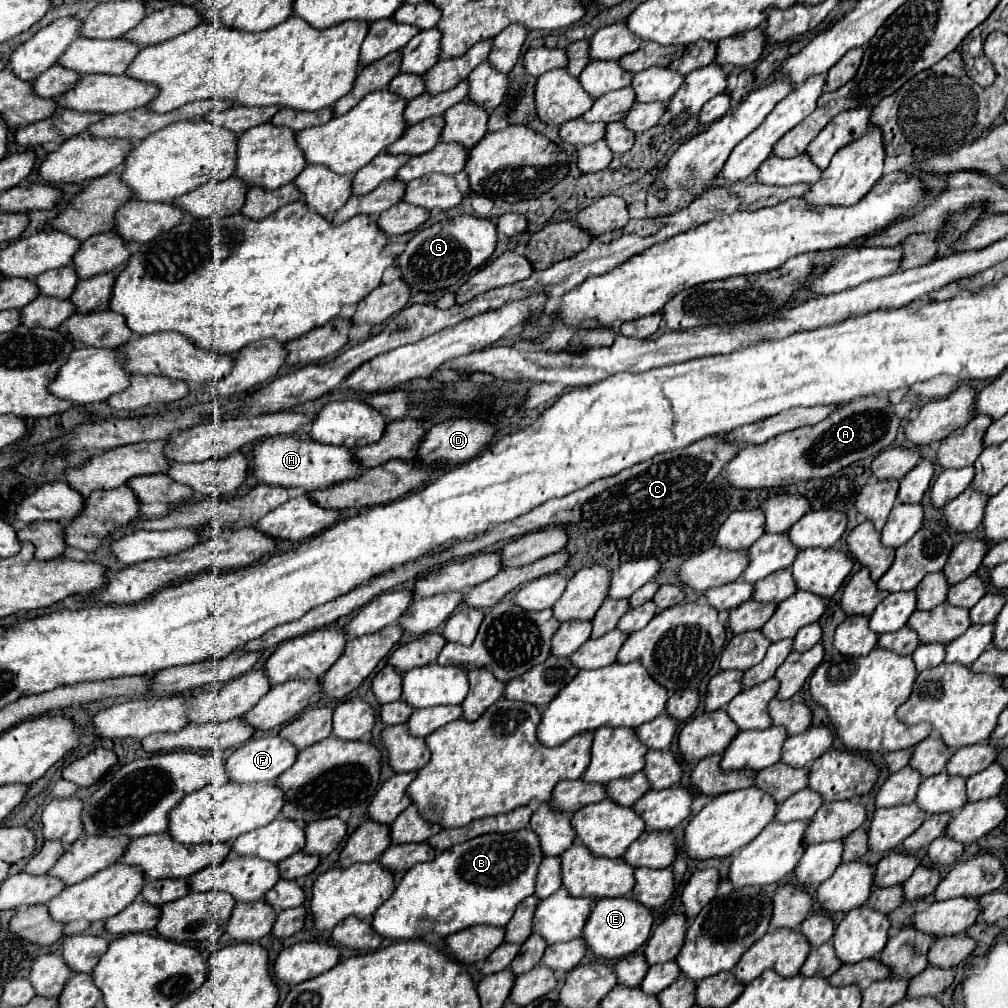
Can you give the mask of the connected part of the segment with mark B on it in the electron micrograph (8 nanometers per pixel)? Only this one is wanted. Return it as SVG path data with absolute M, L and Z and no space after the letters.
M530 827L504 835L488 833L474 837L462 845L454 845L452 849L442 851L440 855L436 855L434 861L418 863L412 869L408 869L404 877L396 883L396 889L390 895L390 899L376 909L370 925L380 937L386 939L422 939L426 933L458 933L472 925L504 927L510 921L516 905L534 893L534 879L542 859L544 855L540 851L538 837Z

